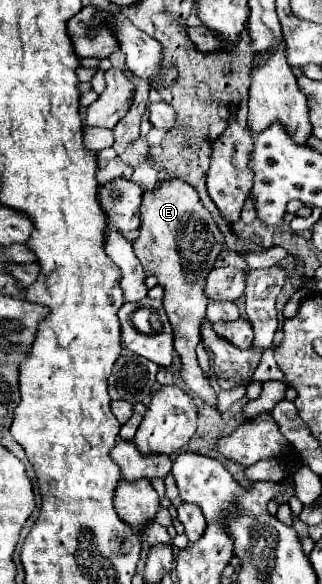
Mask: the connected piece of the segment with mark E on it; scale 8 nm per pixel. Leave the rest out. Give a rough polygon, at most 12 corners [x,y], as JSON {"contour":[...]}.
{"contour":[[177,176],[145,190],[133,252],[165,288],[181,374],[217,404],[195,346],[225,238]]}

